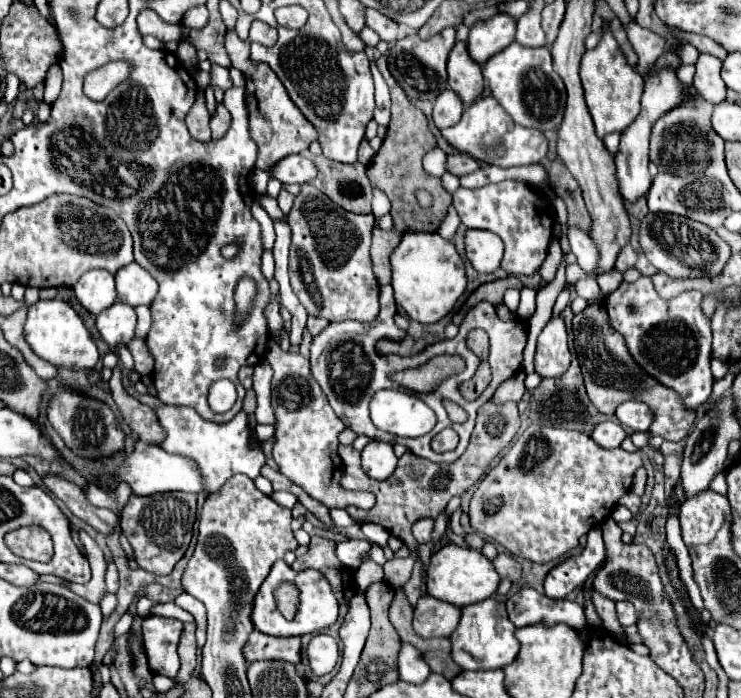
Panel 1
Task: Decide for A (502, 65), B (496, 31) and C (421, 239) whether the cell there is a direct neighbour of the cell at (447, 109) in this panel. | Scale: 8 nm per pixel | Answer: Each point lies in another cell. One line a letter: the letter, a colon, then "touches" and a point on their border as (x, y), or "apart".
A: apart
B: apart
C: apart

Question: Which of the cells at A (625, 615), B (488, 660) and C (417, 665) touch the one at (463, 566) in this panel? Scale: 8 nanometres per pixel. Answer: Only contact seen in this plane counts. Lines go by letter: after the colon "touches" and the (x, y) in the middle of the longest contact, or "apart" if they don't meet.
A: apart
B: touches (477, 601)
C: apart

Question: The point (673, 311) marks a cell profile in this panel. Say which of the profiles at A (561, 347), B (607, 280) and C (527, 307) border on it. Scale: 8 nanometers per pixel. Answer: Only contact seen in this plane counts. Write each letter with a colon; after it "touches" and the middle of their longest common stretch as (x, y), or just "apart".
A: apart
B: touches (615, 288)
C: apart

